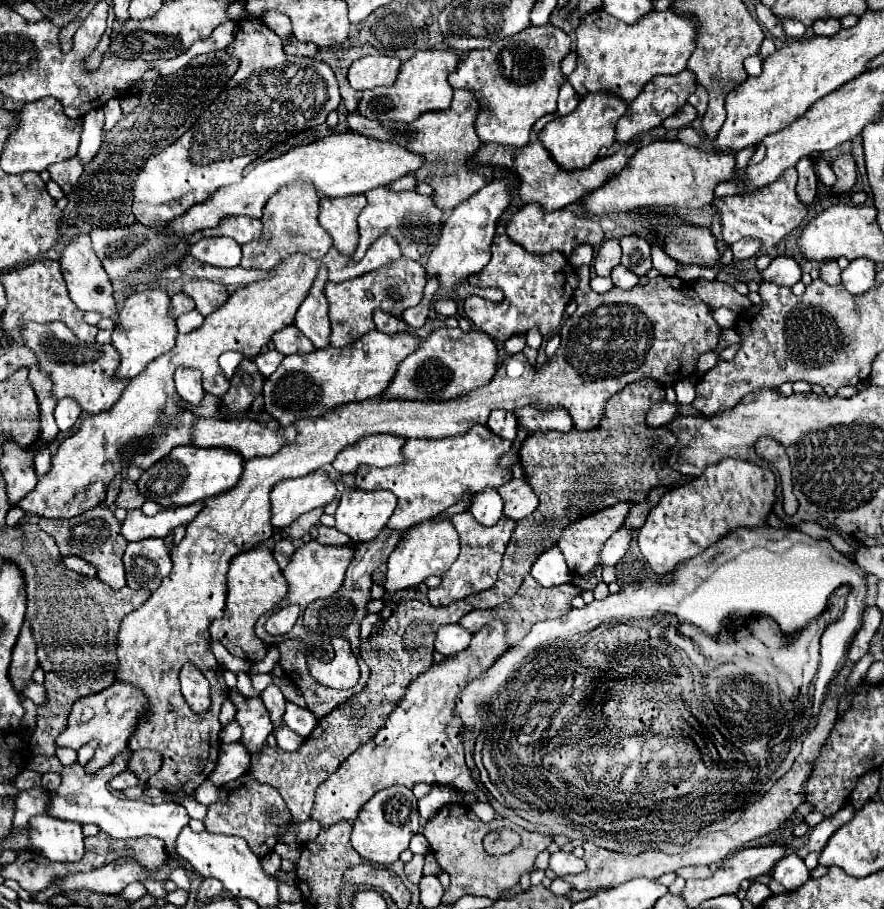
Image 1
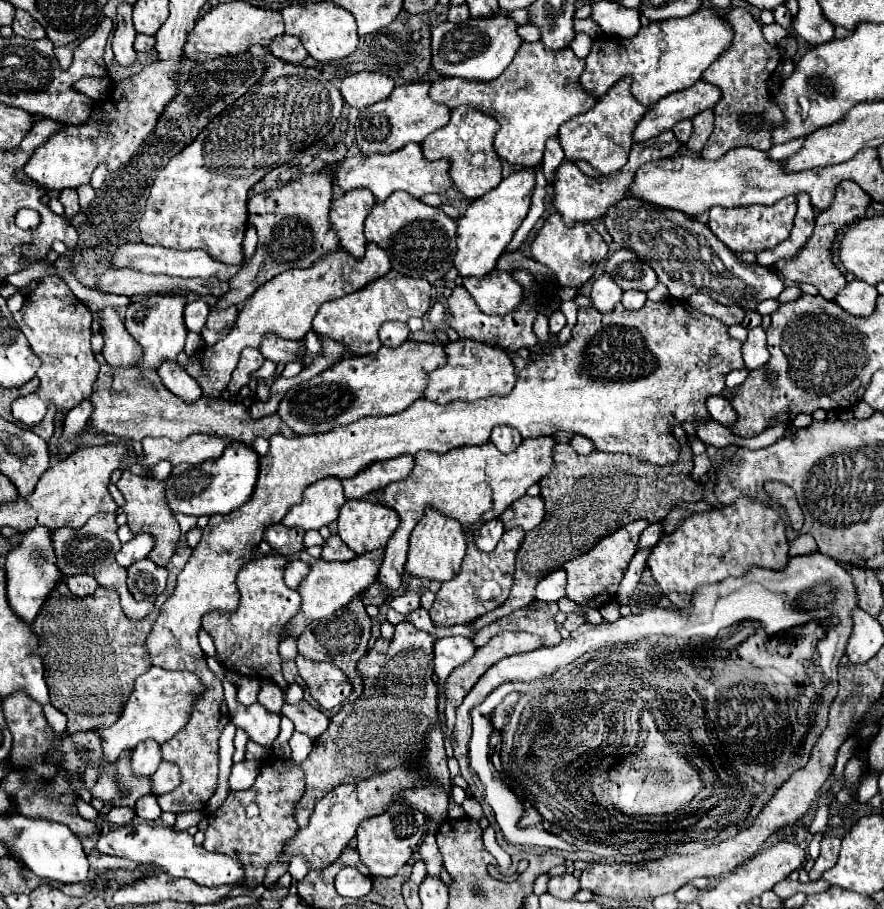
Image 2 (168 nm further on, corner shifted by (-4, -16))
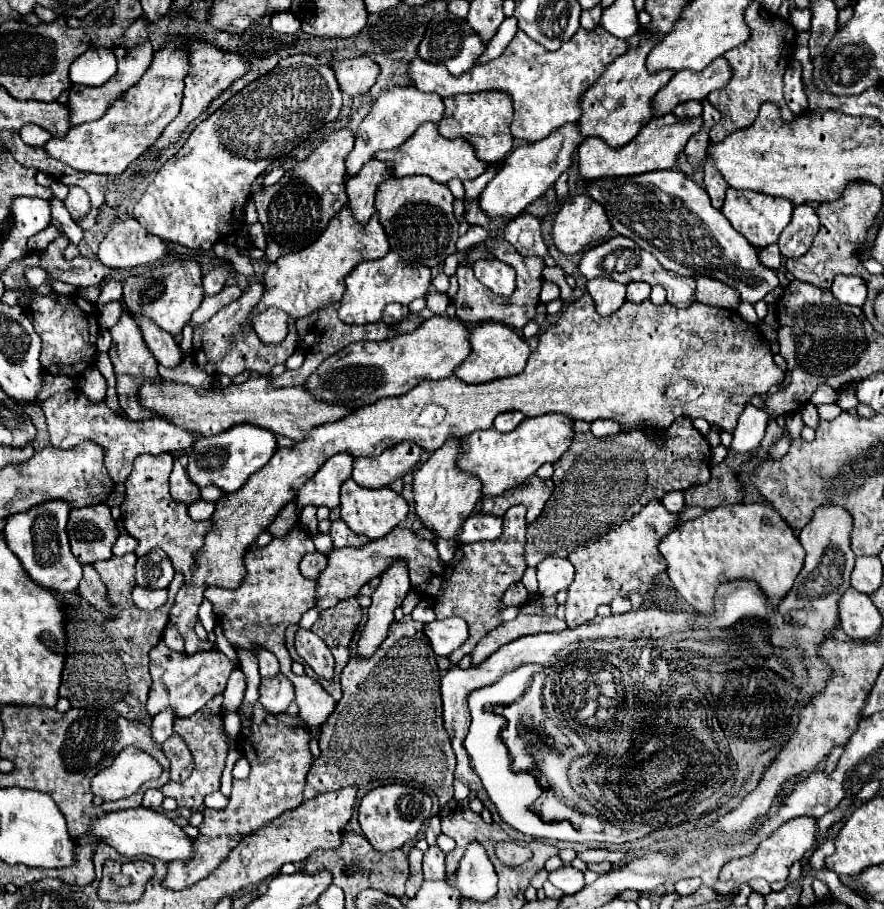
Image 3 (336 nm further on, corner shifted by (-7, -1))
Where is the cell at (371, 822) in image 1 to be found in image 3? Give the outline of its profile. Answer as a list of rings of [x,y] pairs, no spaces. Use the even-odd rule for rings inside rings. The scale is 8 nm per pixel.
[[[392,783],[376,787],[362,797],[358,805],[358,821],[368,843],[378,853],[390,853],[418,837],[422,823],[430,817],[430,809],[432,809],[432,799],[424,787]]]

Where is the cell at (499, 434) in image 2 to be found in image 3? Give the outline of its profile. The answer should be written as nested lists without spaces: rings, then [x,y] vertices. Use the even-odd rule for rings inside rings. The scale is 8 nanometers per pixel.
[[[510,411],[510,413],[500,413],[496,419],[494,419],[494,429],[500,431],[500,433],[508,433],[508,431],[514,431],[520,423],[522,423],[524,415],[520,411]]]

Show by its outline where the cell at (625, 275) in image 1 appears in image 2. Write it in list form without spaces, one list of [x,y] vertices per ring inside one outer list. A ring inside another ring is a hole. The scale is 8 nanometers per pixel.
[[[627,290],[627,292],[623,292],[623,300],[621,300],[621,304],[623,304],[625,308],[629,308],[629,310],[639,310],[639,308],[643,308],[645,300],[647,300],[645,292]]]

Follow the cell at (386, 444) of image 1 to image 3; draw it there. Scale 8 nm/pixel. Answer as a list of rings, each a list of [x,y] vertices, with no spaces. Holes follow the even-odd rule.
[[[402,441],[400,445],[392,445],[392,449],[386,449],[378,457],[358,457],[358,459],[354,459],[352,479],[362,487],[380,489],[380,487],[390,485],[390,481],[394,481],[394,479],[402,477],[404,473],[408,473],[414,465],[418,465],[420,459],[422,459],[422,449],[412,441]]]

